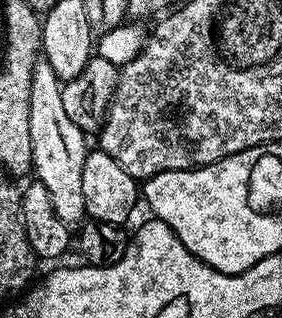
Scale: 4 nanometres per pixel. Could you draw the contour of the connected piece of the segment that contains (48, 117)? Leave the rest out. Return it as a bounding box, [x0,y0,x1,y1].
[29,62,89,226]

